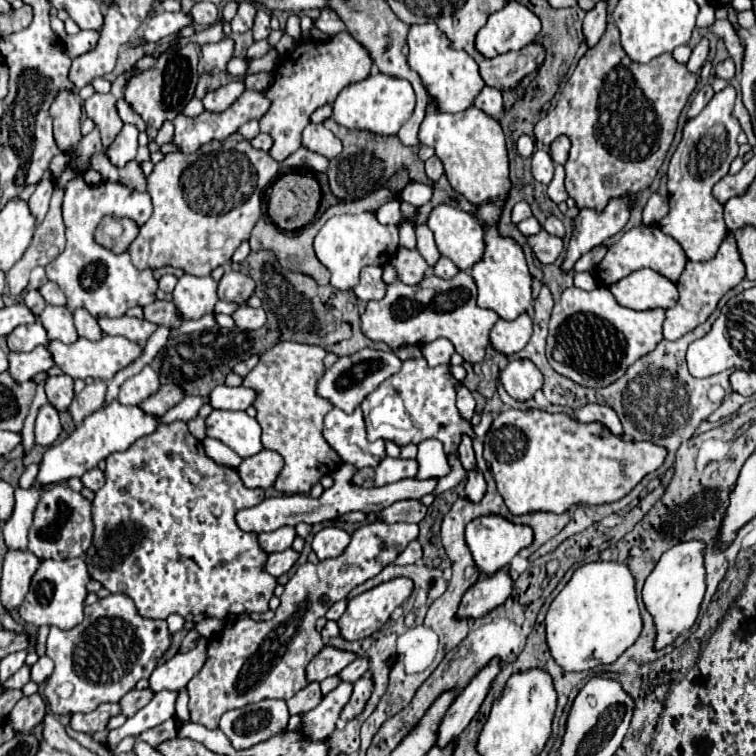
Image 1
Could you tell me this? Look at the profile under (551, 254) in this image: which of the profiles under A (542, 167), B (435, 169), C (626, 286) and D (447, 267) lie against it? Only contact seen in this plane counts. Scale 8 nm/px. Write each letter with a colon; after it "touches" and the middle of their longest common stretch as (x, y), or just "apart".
A: apart
B: apart
C: apart
D: apart

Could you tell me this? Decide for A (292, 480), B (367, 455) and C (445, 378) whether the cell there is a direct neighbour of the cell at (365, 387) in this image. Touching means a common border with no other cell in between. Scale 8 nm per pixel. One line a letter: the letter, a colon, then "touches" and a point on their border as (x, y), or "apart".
A: touches (321, 396)
B: touches (344, 410)
C: touches (380, 384)

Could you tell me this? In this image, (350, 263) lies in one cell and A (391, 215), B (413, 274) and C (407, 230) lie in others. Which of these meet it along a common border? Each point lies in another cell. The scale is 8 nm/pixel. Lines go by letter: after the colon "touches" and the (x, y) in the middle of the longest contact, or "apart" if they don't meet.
A: touches (382, 223)
B: touches (394, 255)
C: touches (398, 236)

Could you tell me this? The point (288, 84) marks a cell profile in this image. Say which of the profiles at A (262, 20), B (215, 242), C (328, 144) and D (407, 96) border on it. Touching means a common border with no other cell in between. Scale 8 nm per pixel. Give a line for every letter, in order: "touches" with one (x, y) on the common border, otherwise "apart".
A: apart
B: touches (273, 158)
C: touches (303, 130)
D: touches (350, 84)

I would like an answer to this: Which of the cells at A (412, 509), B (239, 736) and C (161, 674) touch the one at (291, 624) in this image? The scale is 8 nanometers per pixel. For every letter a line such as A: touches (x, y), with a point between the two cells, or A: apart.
A: touches (398, 521)
B: touches (249, 704)
C: touches (201, 666)

